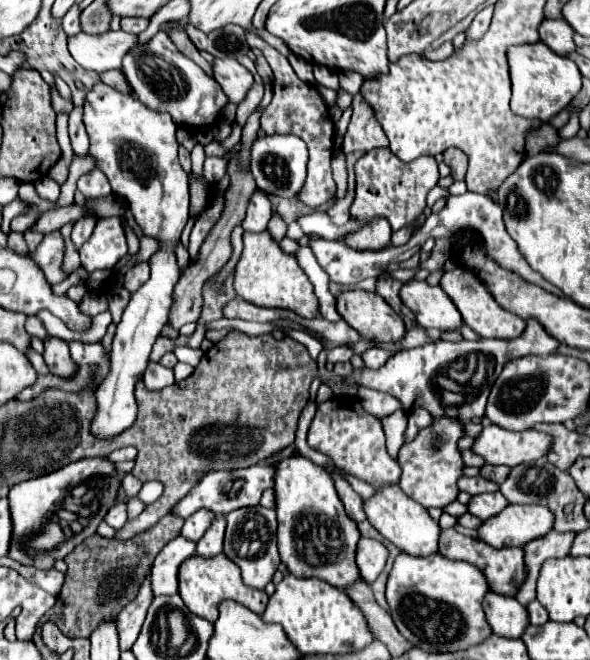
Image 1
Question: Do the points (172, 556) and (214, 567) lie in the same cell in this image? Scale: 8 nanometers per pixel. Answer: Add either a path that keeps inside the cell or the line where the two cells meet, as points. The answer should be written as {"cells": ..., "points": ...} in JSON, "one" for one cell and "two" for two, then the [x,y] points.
{"cells":"two","points":[[178,593],[178,574],[180,564],[182,564],[183,561],[187,561],[188,558],[191,558],[196,553]]}

